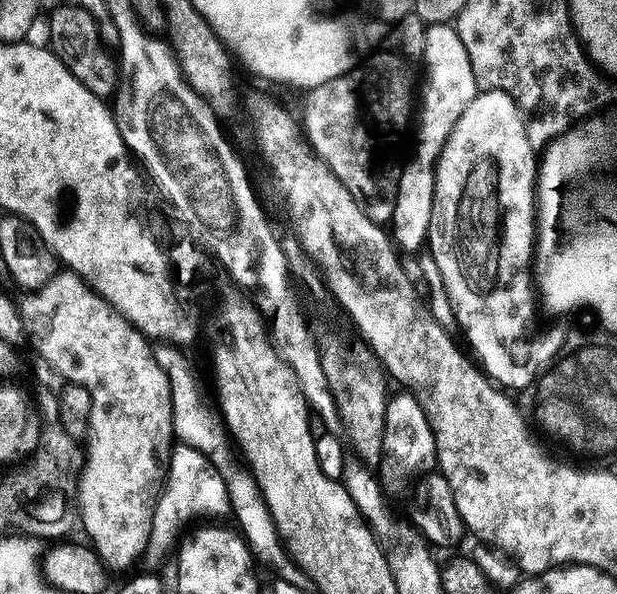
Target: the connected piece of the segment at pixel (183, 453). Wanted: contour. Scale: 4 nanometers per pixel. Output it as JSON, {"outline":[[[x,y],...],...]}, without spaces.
{"outline":[[[181,443],[175,444],[173,448],[178,455],[173,457],[174,472],[167,474],[164,483],[170,486],[170,490],[161,490],[162,502],[153,510],[150,521],[150,540],[148,542],[149,556],[162,557],[166,552],[173,550],[176,545],[174,532],[181,527],[185,521],[193,517],[206,517],[202,519],[218,519],[230,508],[230,496],[226,490],[224,479],[218,473],[218,469],[206,456],[196,447],[188,447]]]}

